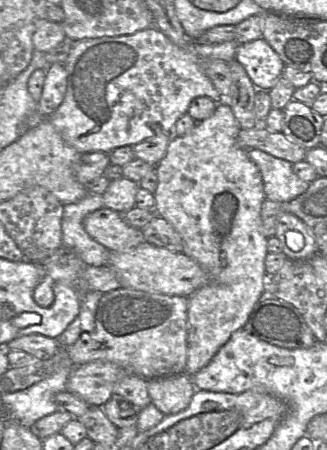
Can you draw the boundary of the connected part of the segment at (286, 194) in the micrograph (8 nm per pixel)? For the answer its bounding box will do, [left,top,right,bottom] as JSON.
[248,149,309,202]

